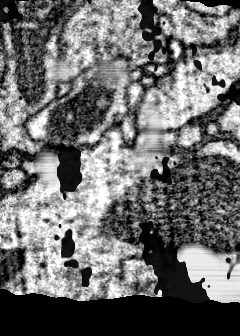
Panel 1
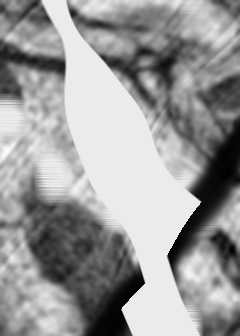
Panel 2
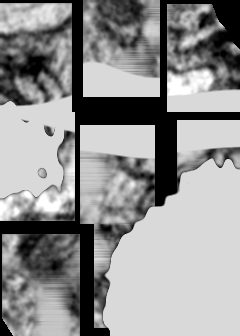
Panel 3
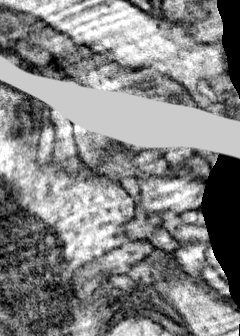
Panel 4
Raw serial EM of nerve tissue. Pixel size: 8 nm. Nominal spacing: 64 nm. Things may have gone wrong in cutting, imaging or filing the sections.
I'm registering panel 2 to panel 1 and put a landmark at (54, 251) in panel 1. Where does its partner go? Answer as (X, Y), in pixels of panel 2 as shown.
(19, 146)

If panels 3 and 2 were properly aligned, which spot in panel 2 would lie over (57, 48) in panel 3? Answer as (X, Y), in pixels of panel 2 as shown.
(183, 80)

